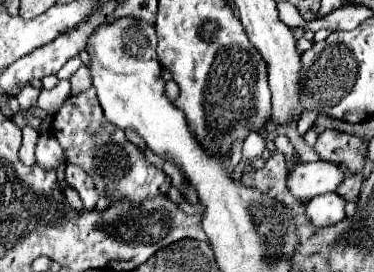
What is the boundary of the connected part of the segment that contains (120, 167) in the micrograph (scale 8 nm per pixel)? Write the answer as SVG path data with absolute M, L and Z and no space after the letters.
M94 87L86 89L84 93L70 95L60 111L54 115L52 135L62 145L68 163L80 165L88 175L94 177L100 195L110 197L110 203L120 199L128 199L134 203L142 203L144 199L166 195L168 189L168 175L144 159L144 153L128 143L124 131L116 125L110 125L106 117L102 117L102 107L98 105L98 97Z

